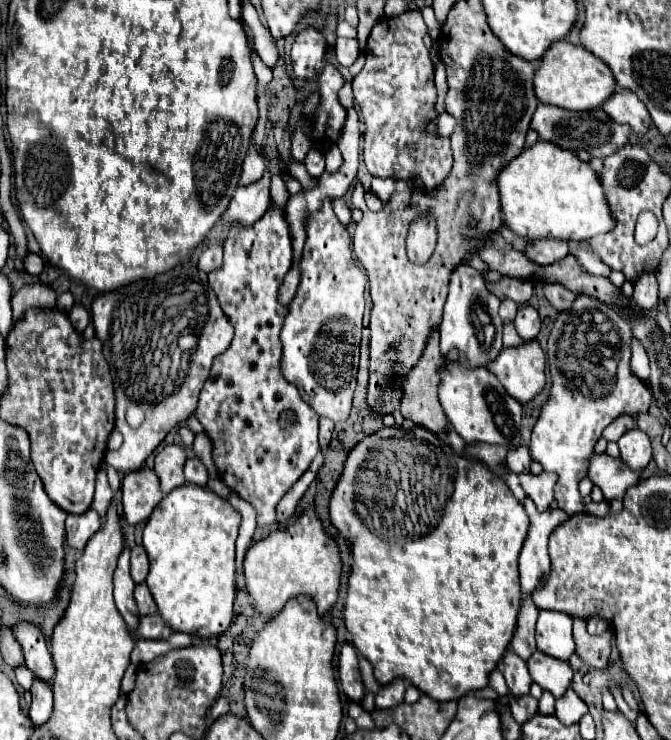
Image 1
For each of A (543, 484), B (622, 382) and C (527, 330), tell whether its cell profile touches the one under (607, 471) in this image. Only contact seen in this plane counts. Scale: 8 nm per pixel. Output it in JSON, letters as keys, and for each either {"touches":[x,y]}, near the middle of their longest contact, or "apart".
{"A":"apart","B":{"touches":[586,463]},"C":"apart"}

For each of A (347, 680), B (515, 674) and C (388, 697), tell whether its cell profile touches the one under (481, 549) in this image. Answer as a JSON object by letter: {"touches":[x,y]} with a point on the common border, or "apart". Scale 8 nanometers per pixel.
{"A":{"touches":[355,647]},"B":{"touches":[502,657]},"C":{"touches":[394,678]}}

